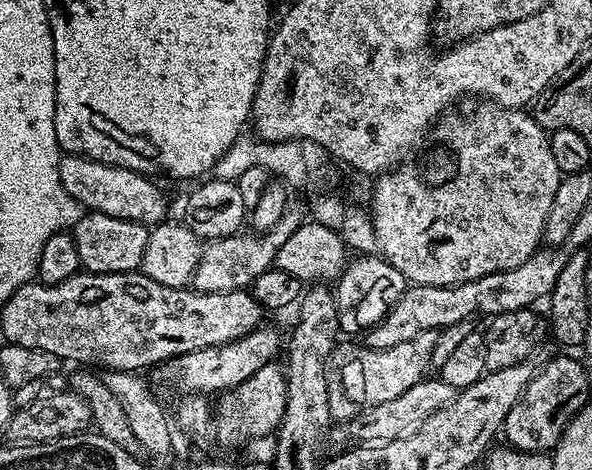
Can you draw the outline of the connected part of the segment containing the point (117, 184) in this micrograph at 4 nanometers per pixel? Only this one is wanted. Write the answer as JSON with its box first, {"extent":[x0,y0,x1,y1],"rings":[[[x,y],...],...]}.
{"extent":[58,154,167,226],"rings":[[[73,154],[63,155],[59,159],[58,173],[60,186],[64,186],[70,199],[77,201],[83,209],[147,226],[163,223],[167,219],[166,196],[150,181],[153,179],[149,175]]]}

